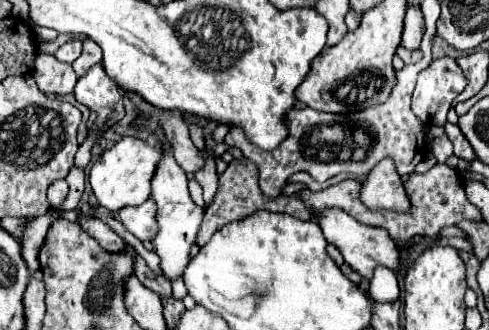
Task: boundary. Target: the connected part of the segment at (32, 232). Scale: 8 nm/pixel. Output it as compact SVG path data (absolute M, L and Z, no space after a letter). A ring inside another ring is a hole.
M44 214L36 220L24 222L22 226L22 254L28 262L30 272L38 270L38 250L42 248L42 242L46 238L46 230L48 226L56 220L56 214Z

